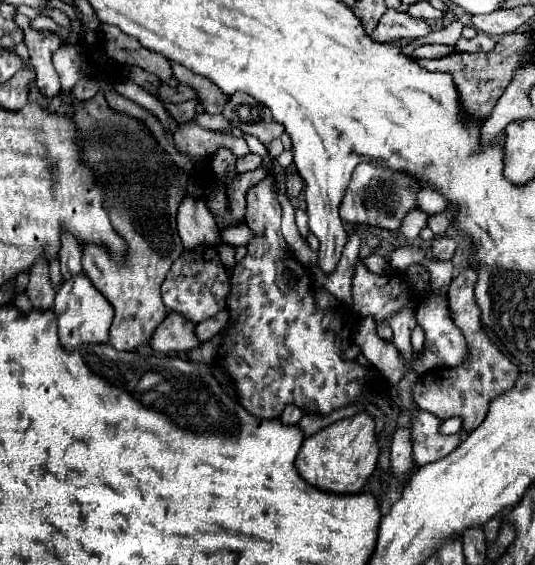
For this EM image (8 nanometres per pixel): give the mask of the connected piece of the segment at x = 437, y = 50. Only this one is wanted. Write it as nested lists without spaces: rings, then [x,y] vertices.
[[[424,44],[414,50],[414,58],[442,58],[454,52],[454,48],[444,46],[444,44]]]

